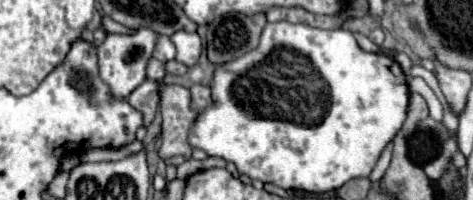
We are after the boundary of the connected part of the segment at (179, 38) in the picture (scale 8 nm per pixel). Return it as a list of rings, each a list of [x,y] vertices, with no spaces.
[[[180,30],[180,32],[172,34],[172,42],[178,50],[178,54],[176,54],[178,62],[182,62],[186,66],[194,66],[198,62],[200,52],[202,52],[202,42],[200,42],[200,36],[196,32],[190,34],[190,32]]]

